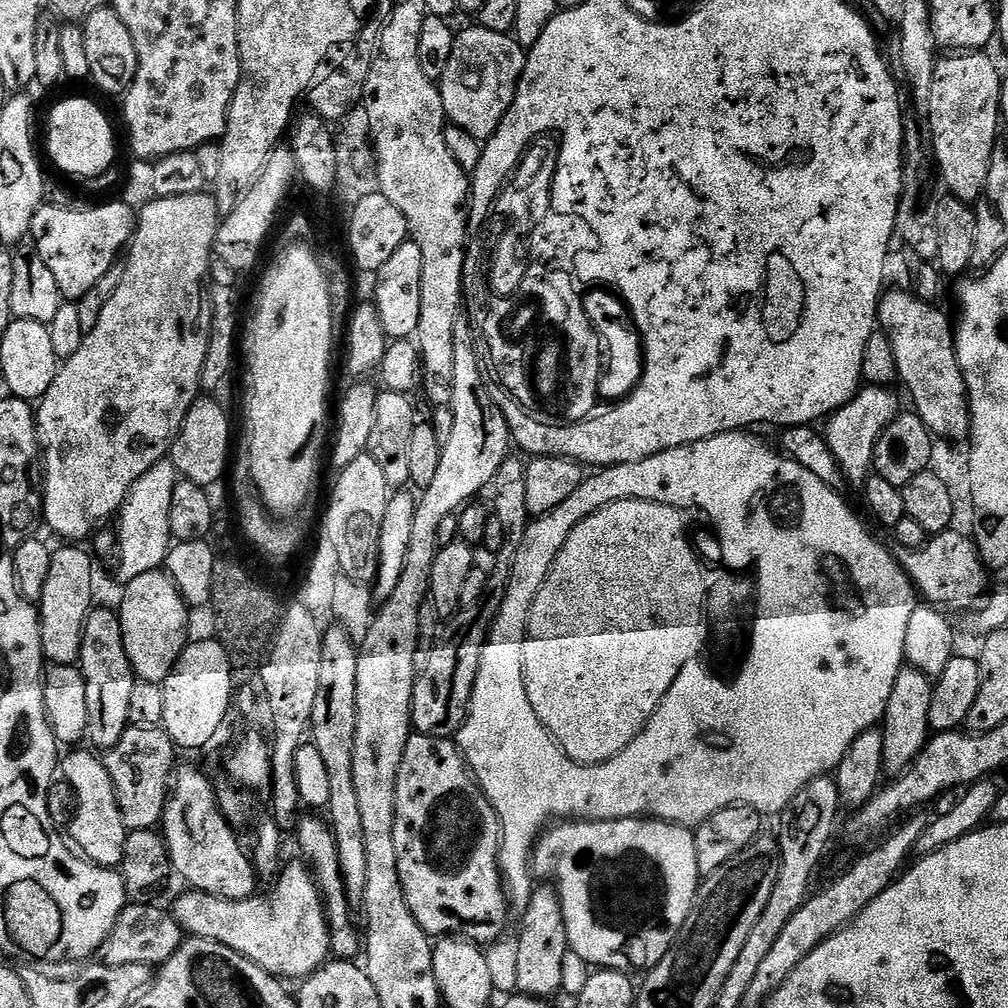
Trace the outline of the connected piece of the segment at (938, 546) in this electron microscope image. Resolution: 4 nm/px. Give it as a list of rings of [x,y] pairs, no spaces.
[[[957,530],[941,532],[939,536],[931,537],[921,548],[909,551],[908,557],[903,557],[902,568],[907,572],[908,579],[912,582],[912,587],[916,589],[921,597],[924,596],[929,605],[943,606],[948,608],[968,608],[984,591],[987,593],[989,569],[983,560],[980,559],[980,553],[976,551],[976,545],[967,535],[964,536]]]

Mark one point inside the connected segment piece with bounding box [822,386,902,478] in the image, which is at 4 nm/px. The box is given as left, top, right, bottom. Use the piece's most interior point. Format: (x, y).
(853, 431)

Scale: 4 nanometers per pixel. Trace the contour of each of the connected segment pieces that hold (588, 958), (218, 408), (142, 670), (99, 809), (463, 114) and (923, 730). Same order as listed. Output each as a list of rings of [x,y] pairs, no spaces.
[[[651,818],[553,823],[539,833],[530,852],[530,868],[531,864],[536,872],[544,872],[548,864],[552,864],[556,884],[560,887],[558,905],[571,955],[588,964],[596,964],[592,966],[597,969],[613,968],[616,972],[629,974],[635,973],[635,968],[654,967],[666,950],[670,950],[682,922],[686,922],[686,914],[702,879],[693,829]]]
[[[198,398],[190,406],[186,418],[180,427],[180,433],[172,442],[170,459],[177,473],[191,484],[209,486],[225,479],[229,467],[228,447],[232,444],[232,424],[228,421],[228,412],[216,400]]]
[[[163,571],[147,572],[138,578],[134,578],[129,584],[123,585],[124,597],[120,600],[118,615],[120,618],[120,629],[124,639],[126,658],[130,662],[135,679],[145,680],[151,684],[163,685],[172,668],[180,660],[184,649],[190,640],[190,612],[184,600],[181,599],[172,581],[168,579]]]
[[[72,750],[68,757],[61,759],[58,772],[66,783],[72,787],[76,795],[76,813],[72,816],[72,825],[68,832],[77,844],[79,855],[89,864],[98,864],[101,868],[115,869],[124,857],[124,838],[126,829],[118,810],[116,795],[110,782],[110,774],[104,769],[104,763],[99,755]]]
[[[479,24],[460,30],[450,63],[438,82],[445,117],[473,139],[487,141],[510,110],[526,60],[525,49],[509,33],[497,34]]]
[[[911,666],[900,669],[898,678],[894,678],[894,690],[890,693],[890,702],[886,702],[886,710],[882,721],[882,758],[883,771],[888,774],[906,772],[915,761],[916,755],[924,749],[930,739],[928,715],[932,701],[933,681],[920,670]]]

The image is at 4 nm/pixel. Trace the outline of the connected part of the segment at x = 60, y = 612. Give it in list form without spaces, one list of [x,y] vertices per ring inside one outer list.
[[[60,546],[52,553],[50,572],[46,574],[46,586],[38,601],[40,618],[40,641],[44,659],[49,665],[75,665],[80,659],[81,630],[84,619],[93,607],[92,601],[92,560],[80,546]]]

